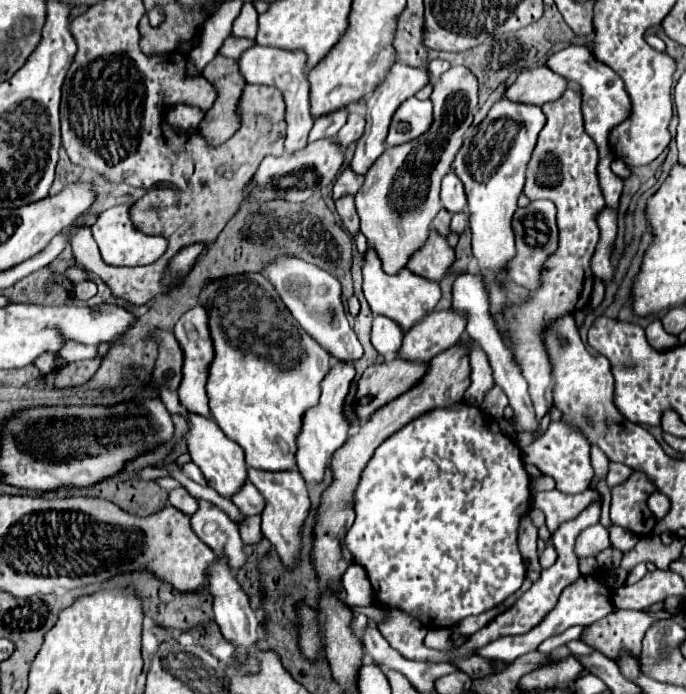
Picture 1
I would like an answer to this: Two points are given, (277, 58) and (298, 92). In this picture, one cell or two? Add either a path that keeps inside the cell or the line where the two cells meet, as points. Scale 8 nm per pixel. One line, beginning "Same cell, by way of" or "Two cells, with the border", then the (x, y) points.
Same cell, by way of (303, 80), (300, 92)

